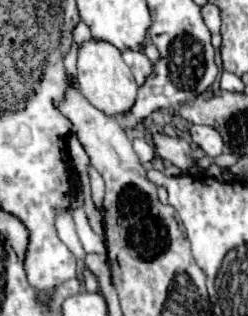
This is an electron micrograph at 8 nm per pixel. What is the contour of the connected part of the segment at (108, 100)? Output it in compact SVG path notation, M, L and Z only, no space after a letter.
M88 40L78 50L78 80L80 80L80 92L82 96L96 106L98 110L106 112L112 118L118 118L120 114L126 114L136 100L138 84L126 66L126 62L120 56L120 50L114 48L108 42L96 42Z

